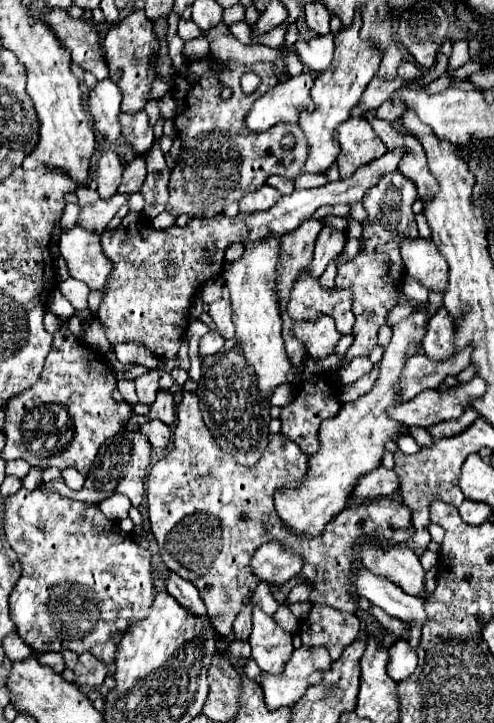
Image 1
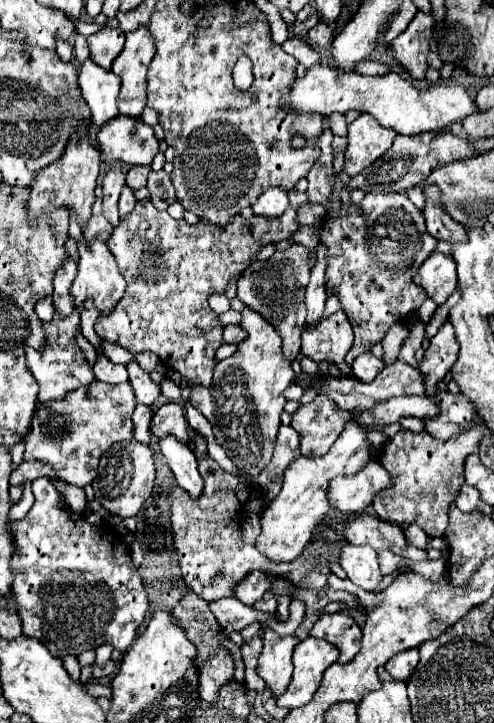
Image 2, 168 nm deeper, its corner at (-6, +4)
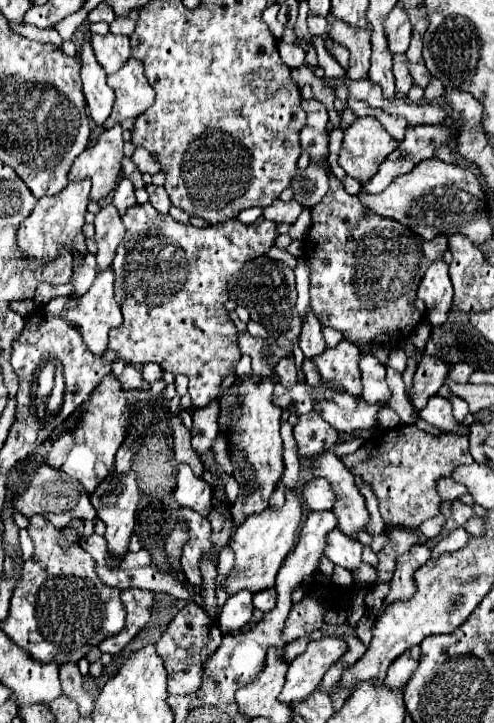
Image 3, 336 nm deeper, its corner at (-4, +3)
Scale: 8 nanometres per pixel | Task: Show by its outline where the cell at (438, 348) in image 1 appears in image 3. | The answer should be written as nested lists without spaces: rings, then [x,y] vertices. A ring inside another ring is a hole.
[[[423,356],[419,362],[419,368],[413,378],[413,388],[409,390],[409,400],[415,410],[421,410],[431,396],[437,394],[443,380],[447,378],[449,364],[435,358],[435,356]]]

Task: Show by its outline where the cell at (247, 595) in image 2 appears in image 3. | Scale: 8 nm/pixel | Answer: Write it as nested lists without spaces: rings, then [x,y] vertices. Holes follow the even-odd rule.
[[[237,592],[233,594],[225,606],[221,608],[221,614],[219,614],[219,620],[217,620],[217,626],[221,630],[221,636],[227,636],[227,634],[233,634],[233,632],[239,632],[241,628],[245,628],[251,620],[251,614],[253,614],[253,602],[251,602],[251,592]]]

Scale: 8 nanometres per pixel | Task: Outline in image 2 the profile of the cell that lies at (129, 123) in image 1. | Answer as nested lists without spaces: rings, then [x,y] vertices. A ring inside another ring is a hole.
[[[117,115],[103,125],[97,139],[107,161],[125,161],[131,165],[151,163],[159,149],[153,127],[127,115]]]

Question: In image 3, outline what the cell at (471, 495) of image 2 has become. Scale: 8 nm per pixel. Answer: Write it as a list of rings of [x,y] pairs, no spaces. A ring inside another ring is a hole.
[[[441,476],[437,480],[437,492],[443,500],[457,500],[459,496],[467,494],[467,490],[463,490],[463,486],[455,484],[455,480],[451,480],[449,476]]]

